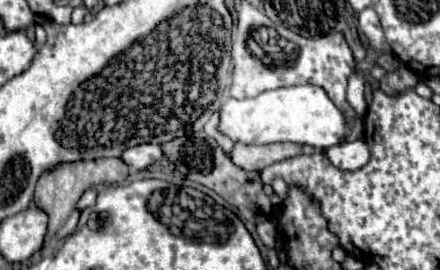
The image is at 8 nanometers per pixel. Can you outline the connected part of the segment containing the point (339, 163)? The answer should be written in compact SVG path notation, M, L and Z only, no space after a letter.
M362 139L346 141L338 147L330 147L330 149L326 149L326 155L334 167L346 169L346 171L356 171L356 169L364 167L370 159L368 145Z

